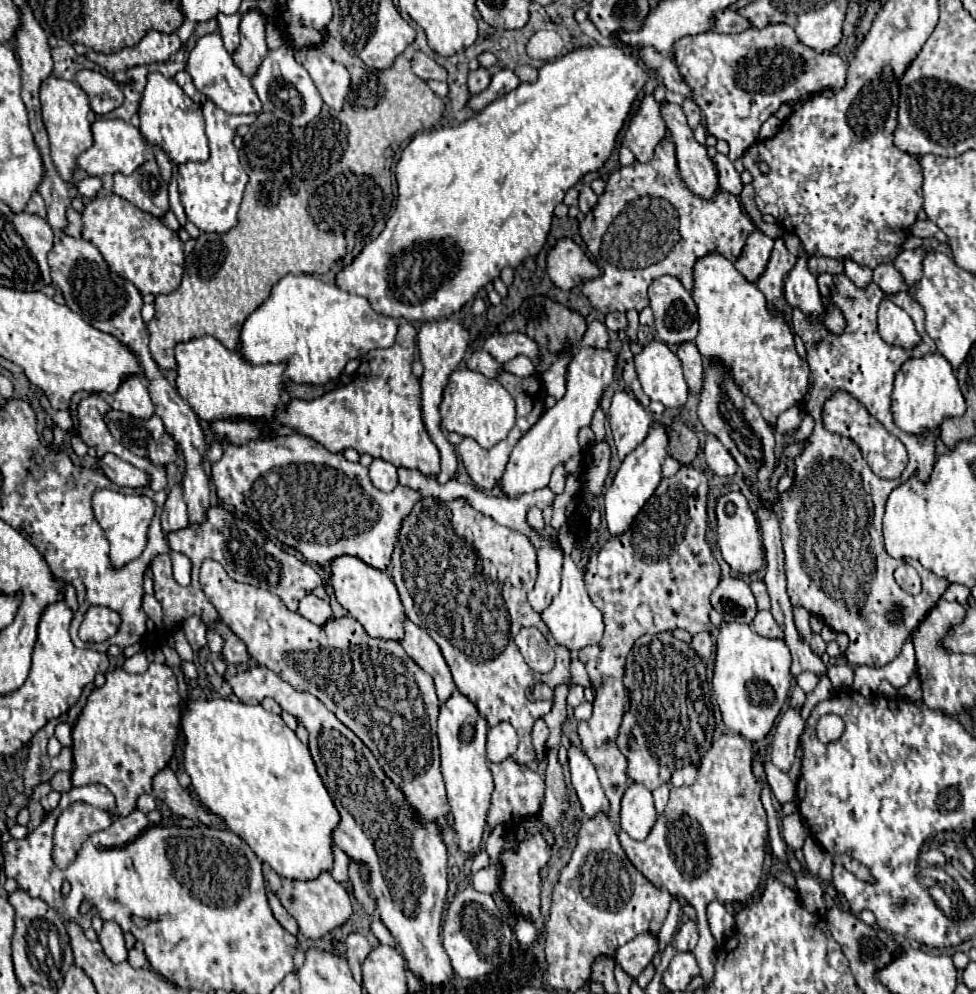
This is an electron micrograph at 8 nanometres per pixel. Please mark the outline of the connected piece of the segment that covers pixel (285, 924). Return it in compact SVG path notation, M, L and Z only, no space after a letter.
M267 893L267 899L269 899L269 907L271 907L271 911L273 911L273 915L275 915L275 919L279 921L279 925L287 931L287 933L291 933L291 935L297 935L297 921L283 909L283 905L279 903L279 899L275 897L275 893Z

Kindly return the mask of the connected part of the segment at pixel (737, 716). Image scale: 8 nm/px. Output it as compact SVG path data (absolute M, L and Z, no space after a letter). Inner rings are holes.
M727 623L721 627L719 631L719 637L717 637L717 659L715 659L715 675L713 675L713 691L717 695L717 703L719 703L719 709L721 709L721 717L723 717L723 723L739 733L741 737L749 739L749 741L763 741L767 737L767 733L771 731L773 723L775 723L775 717L779 715L783 703L787 701L787 695L789 695L789 685L791 685L791 673L789 673L789 667L791 667L791 653L789 653L789 647L785 645L783 639L767 639L767 637L761 637L757 635L749 625L745 623ZM761 691L765 691L763 695L769 695L769 701L757 701L755 699L761 699Z

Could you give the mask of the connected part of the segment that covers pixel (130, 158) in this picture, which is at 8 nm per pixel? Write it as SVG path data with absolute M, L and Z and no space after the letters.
M99 119L93 123L91 129L93 129L93 147L87 149L77 159L77 165L81 169L85 169L89 175L93 175L93 177L115 175L115 173L131 175L137 167L141 167L147 161L149 143L145 141L143 133L137 127L133 127L131 123L121 121L121 119Z

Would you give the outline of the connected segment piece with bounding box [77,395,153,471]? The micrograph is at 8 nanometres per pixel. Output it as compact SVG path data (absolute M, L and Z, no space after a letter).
M87 395L77 405L79 415L79 437L89 445L95 447L97 459L101 459L105 453L113 453L119 459L139 467L145 471L145 465L153 465L151 461L143 461L143 457L133 455L127 451L121 443L113 439L113 435L105 429L105 419L99 415L99 409L109 409L109 403L99 395Z

